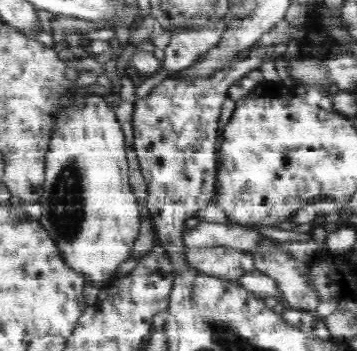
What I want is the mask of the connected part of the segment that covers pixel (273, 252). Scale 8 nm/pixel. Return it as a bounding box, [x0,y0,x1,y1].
[254,239,319,311]

